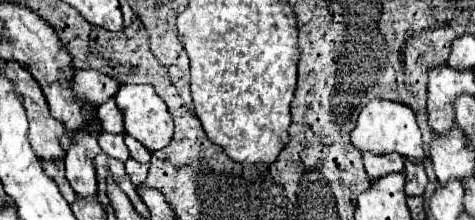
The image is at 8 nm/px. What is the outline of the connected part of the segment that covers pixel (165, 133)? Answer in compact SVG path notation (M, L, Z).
M126 83L118 89L114 99L116 99L116 103L124 115L126 133L136 137L148 151L158 151L170 143L172 133L174 133L172 117L166 109L166 103L156 95L152 85L130 85L130 83Z

